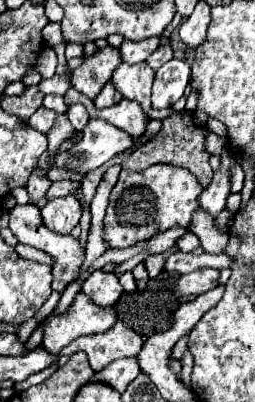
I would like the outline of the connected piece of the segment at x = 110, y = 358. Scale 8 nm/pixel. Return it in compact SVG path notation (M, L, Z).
M116 320L116 324L110 330L102 334L80 336L80 340L74 340L72 344L68 344L60 354L70 356L82 350L88 354L92 370L100 372L118 358L134 356L136 352L140 352L140 348L142 348L142 336L126 328L122 320Z

